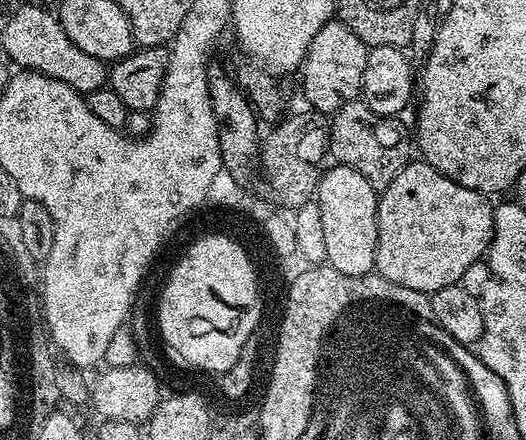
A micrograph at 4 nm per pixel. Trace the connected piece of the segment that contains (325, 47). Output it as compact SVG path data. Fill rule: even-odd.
M331 19L324 23L324 27L316 31L316 39L312 39L300 66L305 104L321 115L332 115L344 107L344 103L359 100L367 52L368 46L344 22Z

